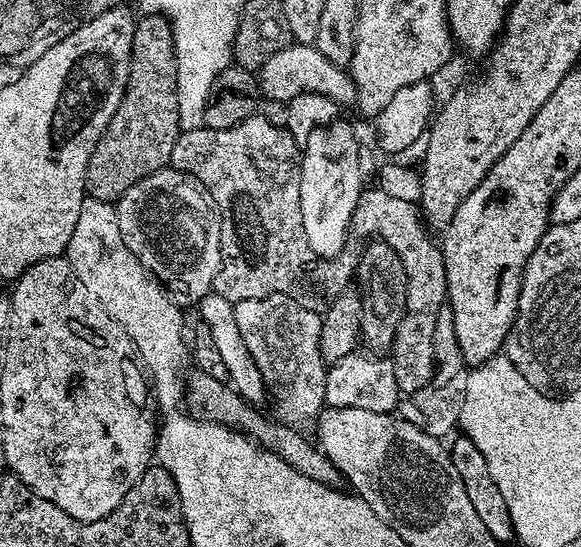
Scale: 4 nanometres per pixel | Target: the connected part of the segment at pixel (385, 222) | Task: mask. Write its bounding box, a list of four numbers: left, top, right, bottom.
[351,187,447,395]

